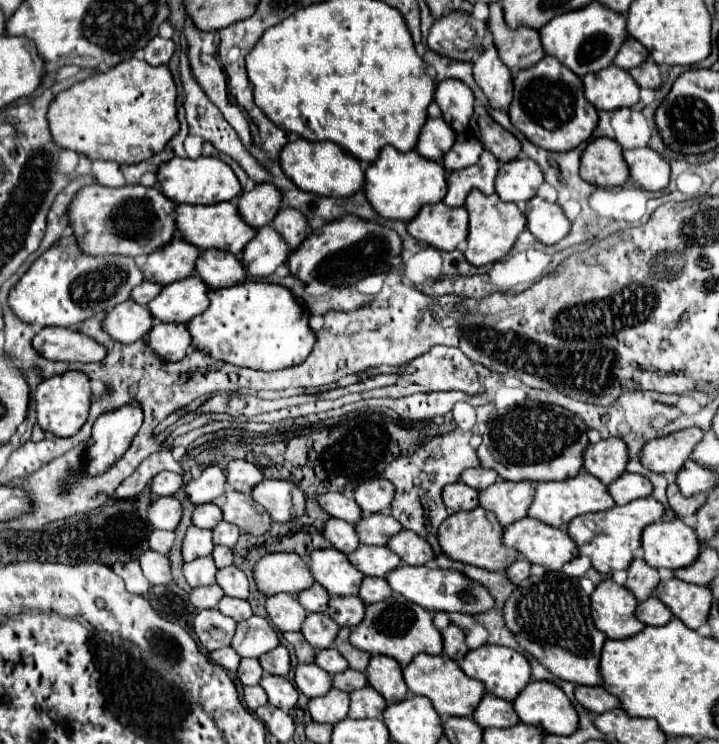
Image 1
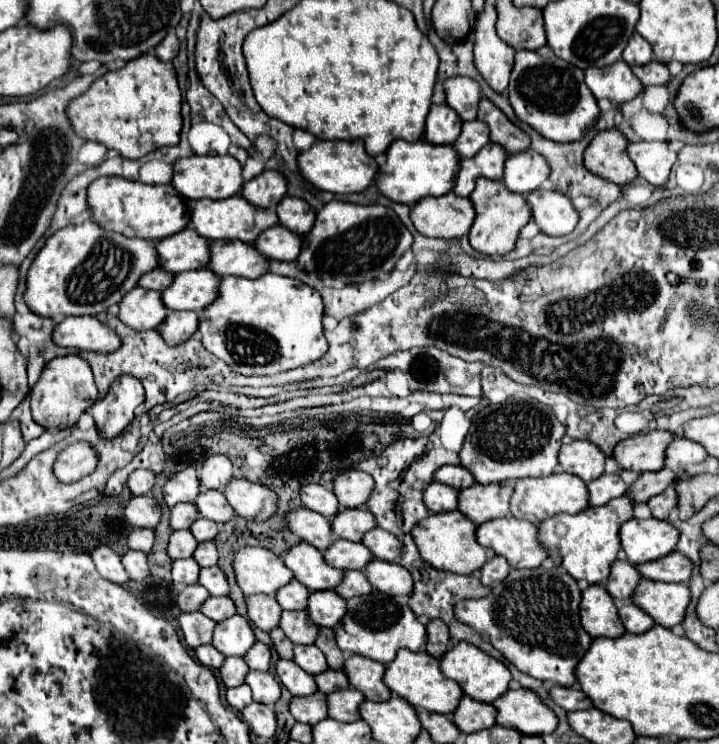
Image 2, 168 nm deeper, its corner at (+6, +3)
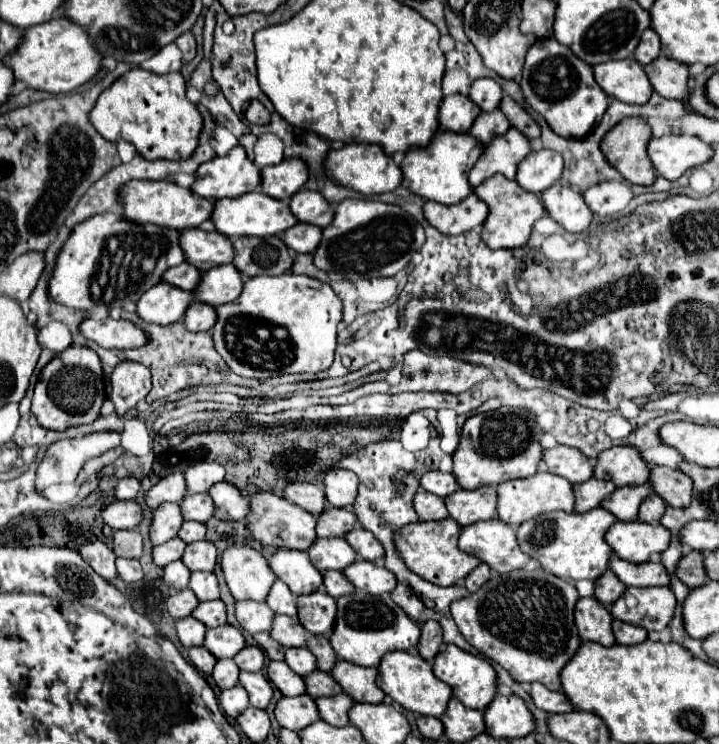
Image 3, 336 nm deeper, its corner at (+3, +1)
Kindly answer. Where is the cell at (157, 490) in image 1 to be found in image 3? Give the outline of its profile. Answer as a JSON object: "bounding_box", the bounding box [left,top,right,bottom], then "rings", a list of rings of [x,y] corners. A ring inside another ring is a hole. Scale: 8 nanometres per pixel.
{"bounding_box":[115,477,141,499],"rings":[[[125,477],[125,479],[121,479],[117,483],[115,495],[117,495],[117,499],[135,499],[137,493],[139,493],[139,489],[141,489],[141,481],[139,479]]]}

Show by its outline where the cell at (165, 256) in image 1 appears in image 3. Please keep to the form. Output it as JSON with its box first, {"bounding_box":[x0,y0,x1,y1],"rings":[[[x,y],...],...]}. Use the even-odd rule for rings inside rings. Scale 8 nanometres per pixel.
{"bounding_box":[179,229,233,271],"rings":[[[185,229],[179,235],[179,245],[183,249],[185,261],[199,271],[207,271],[211,267],[233,261],[233,249],[229,247],[229,239],[217,235],[217,231]]]}

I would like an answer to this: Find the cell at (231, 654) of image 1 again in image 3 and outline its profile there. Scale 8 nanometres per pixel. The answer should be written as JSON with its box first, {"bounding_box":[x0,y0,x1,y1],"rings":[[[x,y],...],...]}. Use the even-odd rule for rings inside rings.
{"bounding_box":[189,647,217,675],"rings":[[[193,647],[193,649],[189,649],[189,659],[191,659],[191,663],[193,663],[201,673],[207,673],[207,675],[213,671],[213,667],[215,667],[215,663],[217,663],[215,655],[213,655],[211,651],[207,651],[205,647]]]}

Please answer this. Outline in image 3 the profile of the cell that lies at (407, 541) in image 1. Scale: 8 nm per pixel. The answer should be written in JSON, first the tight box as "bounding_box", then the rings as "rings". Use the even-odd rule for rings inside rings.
{"bounding_box":[345,527,385,561],"rings":[[[357,527],[355,531],[351,531],[349,535],[345,535],[345,539],[349,541],[349,545],[357,551],[357,555],[365,561],[383,561],[385,559],[385,549],[383,545],[375,539],[373,533],[369,533],[367,529]]]}

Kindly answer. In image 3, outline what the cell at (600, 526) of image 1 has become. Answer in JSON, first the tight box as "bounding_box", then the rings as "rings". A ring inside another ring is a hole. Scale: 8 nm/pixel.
{"bounding_box":[517,507,617,581],"rings":[[[601,507],[591,509],[587,513],[571,513],[571,515],[563,511],[553,511],[521,523],[517,529],[517,539],[521,543],[521,551],[537,559],[545,571],[569,581],[579,579],[597,581],[609,567],[609,559],[613,555],[613,549],[605,541],[605,533],[615,521],[617,519],[613,517],[613,513]]]}

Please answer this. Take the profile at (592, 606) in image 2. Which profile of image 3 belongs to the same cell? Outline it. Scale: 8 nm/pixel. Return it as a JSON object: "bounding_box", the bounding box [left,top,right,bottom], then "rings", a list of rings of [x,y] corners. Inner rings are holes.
{"bounding_box":[575,597,615,647],"rings":[[[581,597],[575,605],[575,627],[581,635],[581,641],[595,641],[611,647],[615,635],[611,629],[613,617],[611,611],[593,597]]]}

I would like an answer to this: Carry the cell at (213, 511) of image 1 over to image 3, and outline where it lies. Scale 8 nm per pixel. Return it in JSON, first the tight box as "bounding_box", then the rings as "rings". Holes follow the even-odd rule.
{"bounding_box":[151,503,183,545],"rings":[[[163,503],[153,513],[153,525],[151,525],[151,541],[153,545],[161,545],[173,537],[177,537],[181,525],[183,525],[181,505],[179,503]]]}

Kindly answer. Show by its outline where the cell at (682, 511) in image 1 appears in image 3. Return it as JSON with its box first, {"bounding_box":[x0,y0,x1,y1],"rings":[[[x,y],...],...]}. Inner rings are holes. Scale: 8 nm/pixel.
{"bounding_box":[639,495,665,523],"rings":[[[649,495],[639,509],[639,519],[645,523],[659,523],[661,515],[665,513],[665,501],[659,495]]]}

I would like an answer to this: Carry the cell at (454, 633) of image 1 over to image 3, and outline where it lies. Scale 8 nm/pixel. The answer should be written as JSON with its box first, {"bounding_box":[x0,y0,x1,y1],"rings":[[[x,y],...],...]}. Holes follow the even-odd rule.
{"bounding_box":[419,621,443,663],"rings":[[[425,621],[421,627],[421,639],[419,639],[419,655],[423,659],[427,659],[429,663],[433,663],[435,655],[441,651],[443,645],[443,631],[441,625],[437,621]]]}

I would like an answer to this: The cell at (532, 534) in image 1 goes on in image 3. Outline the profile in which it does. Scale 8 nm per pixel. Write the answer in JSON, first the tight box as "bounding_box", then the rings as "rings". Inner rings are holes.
{"bounding_box":[459,519,531,573],"rings":[[[501,519],[477,521],[475,525],[463,527],[459,549],[479,557],[497,573],[523,569],[531,559],[521,551],[515,529]]]}

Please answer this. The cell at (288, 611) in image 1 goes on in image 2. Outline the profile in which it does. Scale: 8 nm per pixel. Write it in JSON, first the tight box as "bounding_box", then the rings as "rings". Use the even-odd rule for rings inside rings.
{"bounding_box":[246,595,282,631],"rings":[[[250,595],[246,597],[246,617],[252,625],[262,631],[272,631],[278,627],[282,607],[278,607],[272,595]]]}

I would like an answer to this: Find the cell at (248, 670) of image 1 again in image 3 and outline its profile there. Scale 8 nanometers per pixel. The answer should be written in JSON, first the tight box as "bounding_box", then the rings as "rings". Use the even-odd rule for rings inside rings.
{"bounding_box":[213,659,239,689],"rings":[[[219,659],[213,669],[213,679],[219,689],[229,689],[239,683],[239,667],[233,659]]]}

